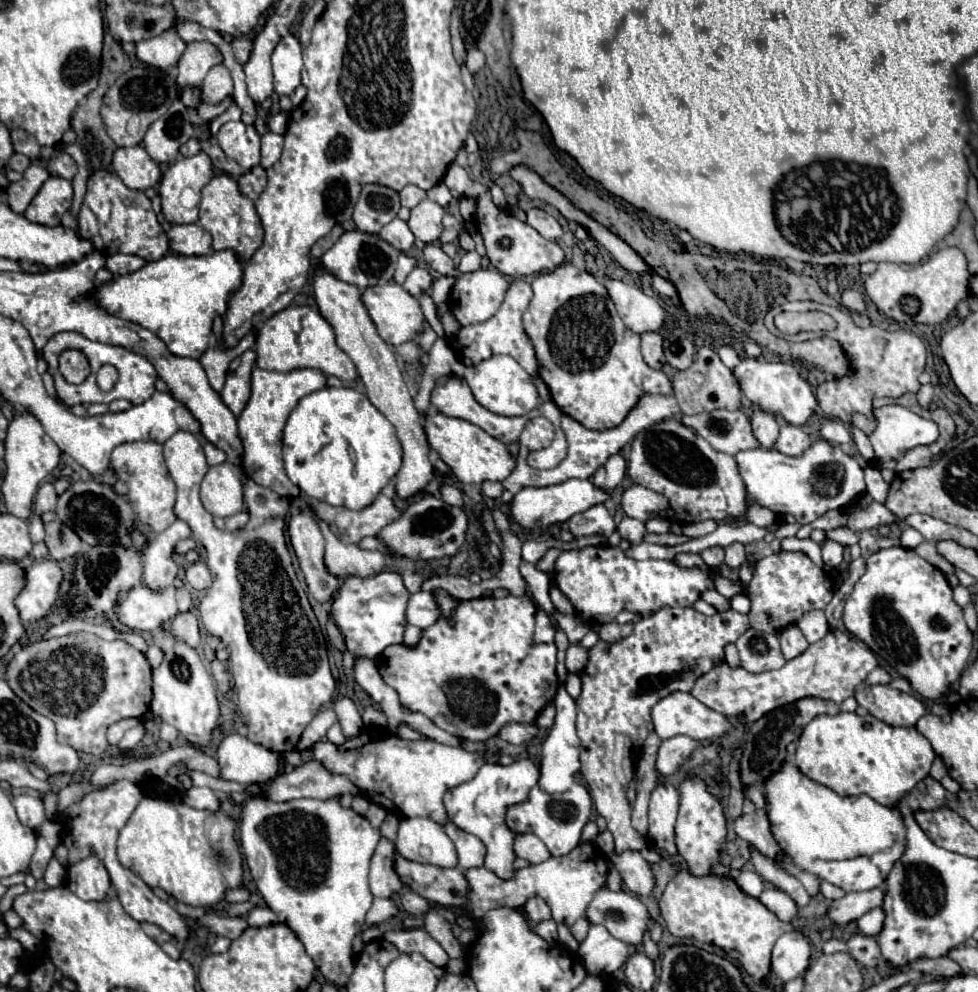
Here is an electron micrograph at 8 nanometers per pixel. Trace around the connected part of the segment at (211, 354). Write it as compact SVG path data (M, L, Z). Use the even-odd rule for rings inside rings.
M251 332L247 334L246 338L242 338L237 346L231 349L207 349L203 353L203 357L199 359L207 377L209 377L209 385L219 393L223 389L223 383L225 383L225 373L227 373L227 367L231 361L244 353L246 350L251 349L255 345L256 333Z

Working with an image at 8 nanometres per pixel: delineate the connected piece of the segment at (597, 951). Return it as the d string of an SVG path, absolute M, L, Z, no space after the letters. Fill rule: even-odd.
M591 925L587 939L577 949L577 957L587 973L611 975L629 957L629 947L615 939L603 925Z

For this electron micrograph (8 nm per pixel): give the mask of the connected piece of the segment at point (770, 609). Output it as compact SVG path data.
M779 551L769 557L755 561L755 573L747 587L747 597L751 599L749 623L757 631L779 633L781 629L797 623L807 611L825 609L833 597L833 579L819 569L805 553Z

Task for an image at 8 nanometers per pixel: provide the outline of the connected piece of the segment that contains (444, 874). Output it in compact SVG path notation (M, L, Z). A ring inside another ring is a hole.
M395 855L395 871L417 895L441 907L465 907L469 903L469 883L457 867L435 867L407 861Z

